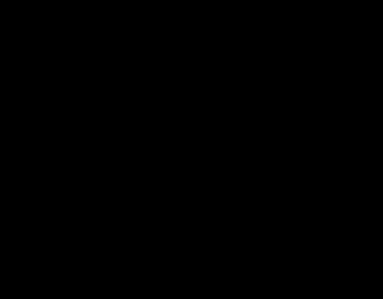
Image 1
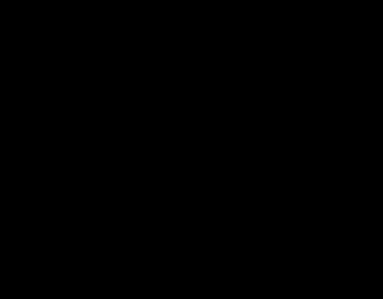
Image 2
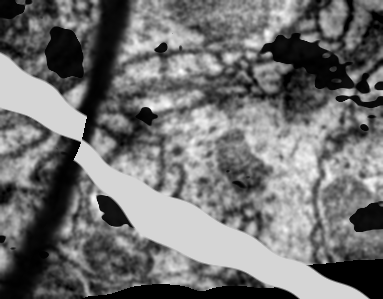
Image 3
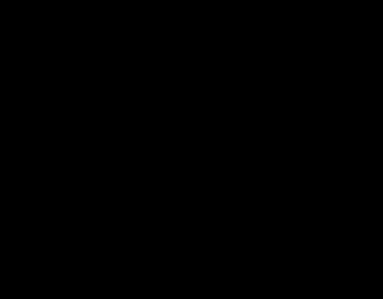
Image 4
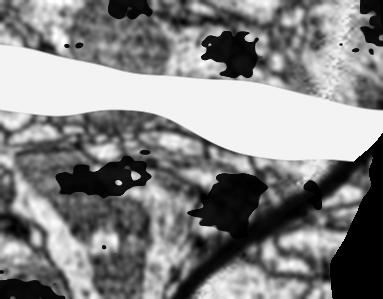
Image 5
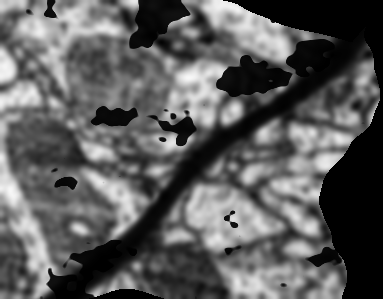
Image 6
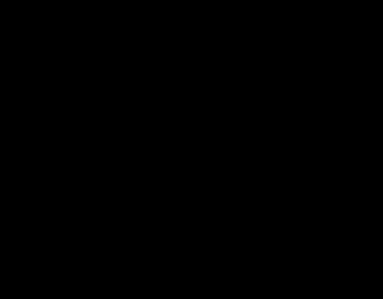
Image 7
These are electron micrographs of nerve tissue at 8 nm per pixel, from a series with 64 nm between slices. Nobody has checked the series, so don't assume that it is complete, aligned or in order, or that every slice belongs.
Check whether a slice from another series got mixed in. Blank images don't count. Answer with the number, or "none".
none

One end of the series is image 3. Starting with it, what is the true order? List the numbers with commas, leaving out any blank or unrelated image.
3, 5, 6

